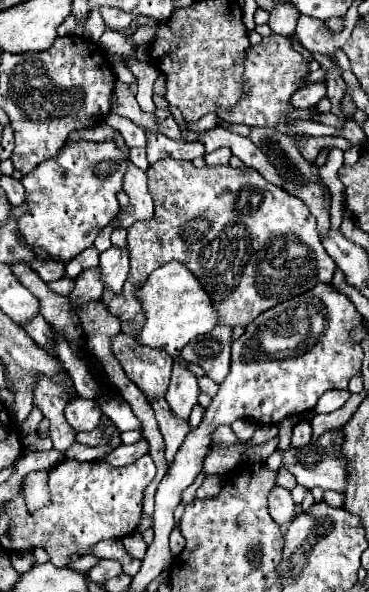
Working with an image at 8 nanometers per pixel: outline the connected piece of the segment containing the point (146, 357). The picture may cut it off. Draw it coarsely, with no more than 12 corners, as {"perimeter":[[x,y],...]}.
{"perimeter":[[126,334],[112,348],[148,400],[166,394],[170,354]]}

